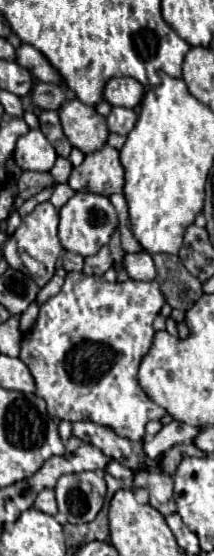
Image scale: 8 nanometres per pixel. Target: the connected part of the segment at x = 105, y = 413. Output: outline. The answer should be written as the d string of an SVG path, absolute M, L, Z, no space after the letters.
M72 271L58 295L48 299L38 313L34 329L24 335L20 359L28 365L34 381L36 395L48 405L48 415L66 421L94 421L110 427L116 435L130 441L142 441L146 437L146 423L162 419L164 407L156 405L138 383L138 367L148 355L154 343L154 319L160 315L166 297L158 281L136 281L126 279L120 283L108 283L98 275L84 275Z

